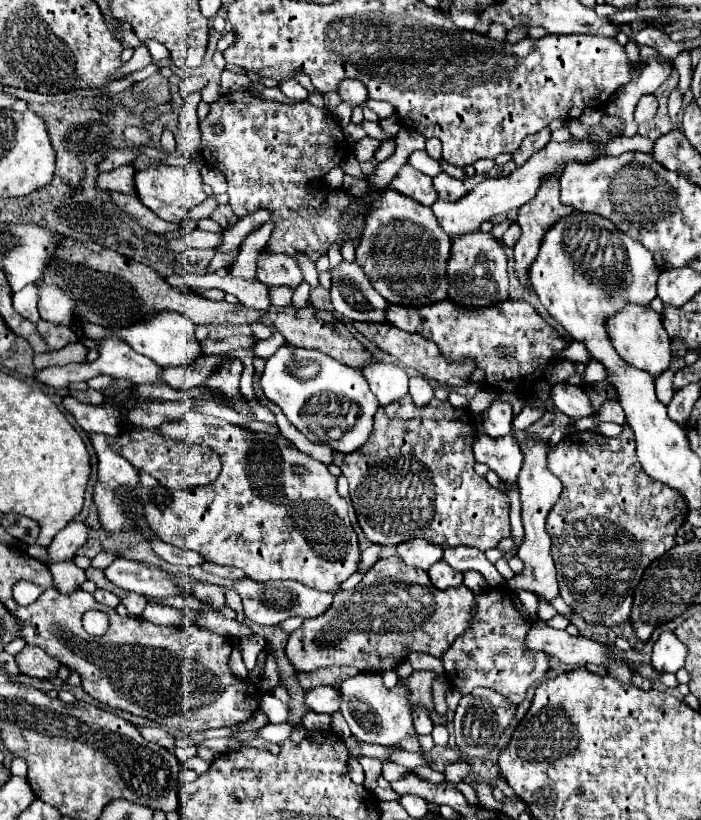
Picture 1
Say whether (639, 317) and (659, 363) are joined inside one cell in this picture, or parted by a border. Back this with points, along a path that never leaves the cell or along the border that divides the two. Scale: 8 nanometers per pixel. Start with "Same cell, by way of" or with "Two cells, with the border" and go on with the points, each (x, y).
Same cell, by way of (644, 341)

